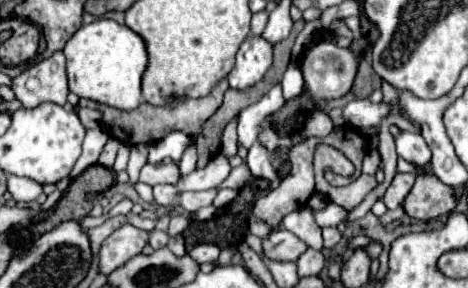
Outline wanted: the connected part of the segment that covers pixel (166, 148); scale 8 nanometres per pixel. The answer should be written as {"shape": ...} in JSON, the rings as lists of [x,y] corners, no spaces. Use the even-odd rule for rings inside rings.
{"shape":[[[168,133],[164,139],[150,145],[148,163],[158,165],[166,157],[172,157],[172,161],[178,161],[182,157],[184,149],[188,147],[188,143],[190,143],[188,135],[184,135],[184,133]]]}

